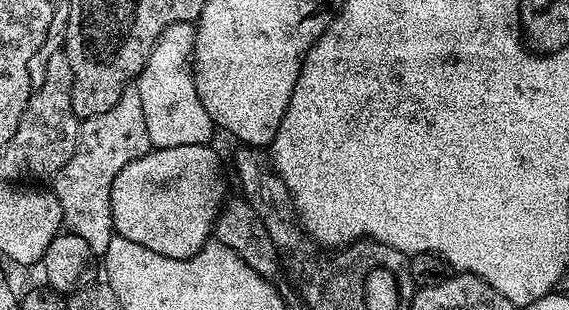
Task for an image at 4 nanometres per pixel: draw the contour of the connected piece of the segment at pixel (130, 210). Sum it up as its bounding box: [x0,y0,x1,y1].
[112,144,228,259]

